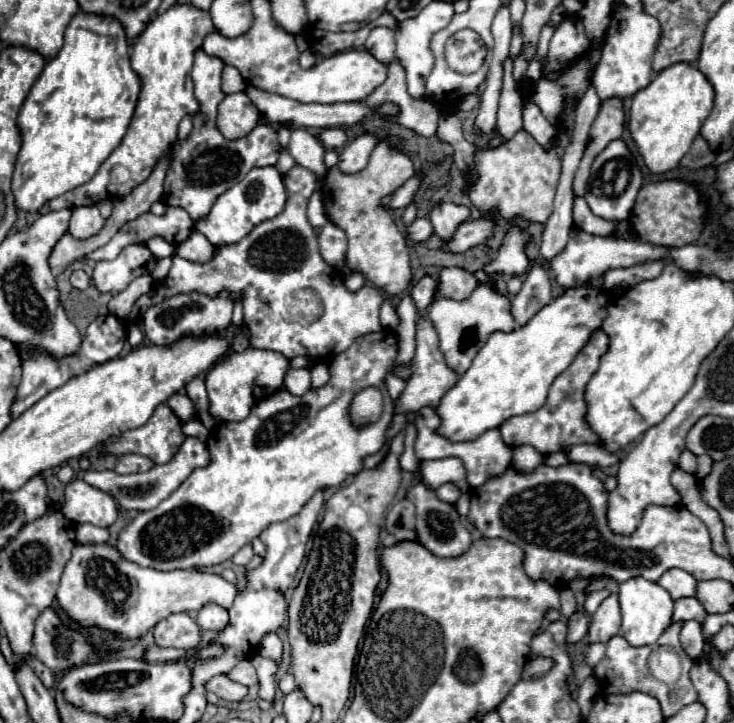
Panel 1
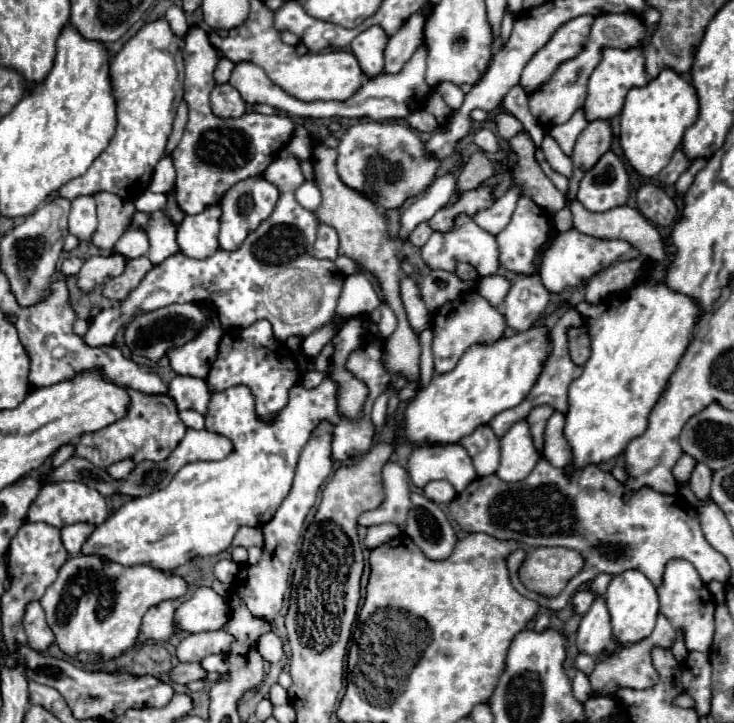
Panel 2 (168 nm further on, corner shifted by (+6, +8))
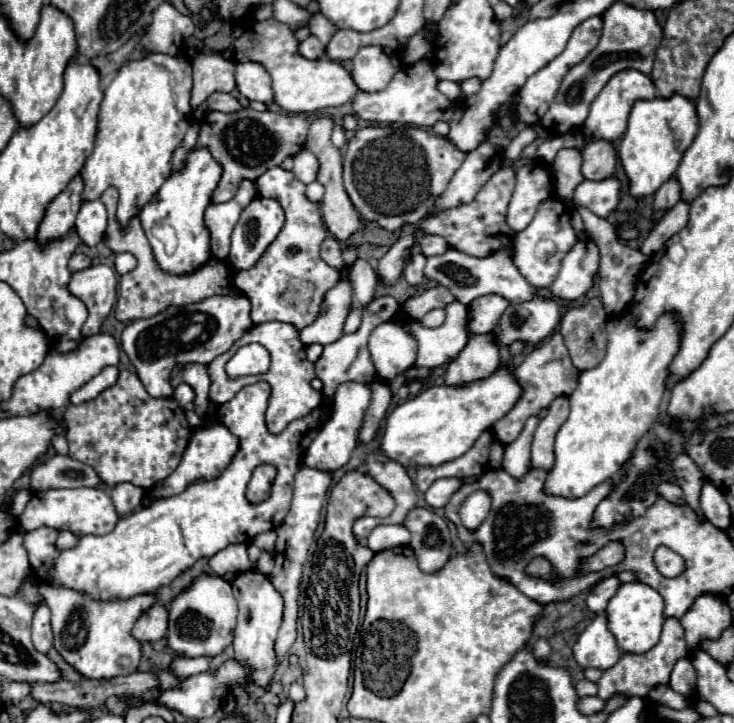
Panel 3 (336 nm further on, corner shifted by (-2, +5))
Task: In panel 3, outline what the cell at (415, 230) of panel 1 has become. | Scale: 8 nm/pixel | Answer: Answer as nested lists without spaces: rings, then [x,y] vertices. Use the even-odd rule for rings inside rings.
[[[422,236],[420,240],[420,250],[424,256],[434,256],[434,254],[444,254],[450,246],[442,236]]]

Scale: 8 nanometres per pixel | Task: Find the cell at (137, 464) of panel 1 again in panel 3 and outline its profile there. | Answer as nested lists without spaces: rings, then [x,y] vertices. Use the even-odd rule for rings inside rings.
[[[118,484],[116,488],[110,490],[110,498],[112,498],[112,504],[116,508],[116,512],[120,516],[126,516],[134,510],[140,508],[140,502],[142,502],[142,496],[144,496],[144,490],[134,486],[134,484]]]

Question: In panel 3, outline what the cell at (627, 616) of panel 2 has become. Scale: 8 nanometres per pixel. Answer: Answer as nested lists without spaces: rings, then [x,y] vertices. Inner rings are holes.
[[[642,582],[622,584],[606,608],[608,630],[614,634],[620,650],[632,652],[632,654],[642,654],[642,652],[648,652],[650,648],[654,648],[660,640],[660,632],[662,632],[662,624],[664,624],[662,610],[664,610],[662,596],[654,588],[650,588]]]

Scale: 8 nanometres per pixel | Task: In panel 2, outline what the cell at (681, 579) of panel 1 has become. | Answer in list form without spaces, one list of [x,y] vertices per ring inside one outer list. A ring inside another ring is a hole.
[[[672,559],[670,563],[666,563],[664,579],[662,579],[662,585],[658,587],[658,595],[660,595],[660,613],[664,613],[670,619],[676,631],[678,629],[684,631],[688,651],[708,653],[712,635],[714,635],[714,607],[716,605],[712,603],[708,585],[702,583],[692,563],[686,563],[684,559]]]

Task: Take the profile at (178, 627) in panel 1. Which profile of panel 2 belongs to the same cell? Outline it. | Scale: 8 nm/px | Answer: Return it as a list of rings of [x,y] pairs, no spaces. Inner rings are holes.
[[[162,601],[156,607],[148,609],[148,613],[142,619],[144,637],[154,641],[168,641],[178,631],[174,623],[174,611],[176,611],[174,601]]]

